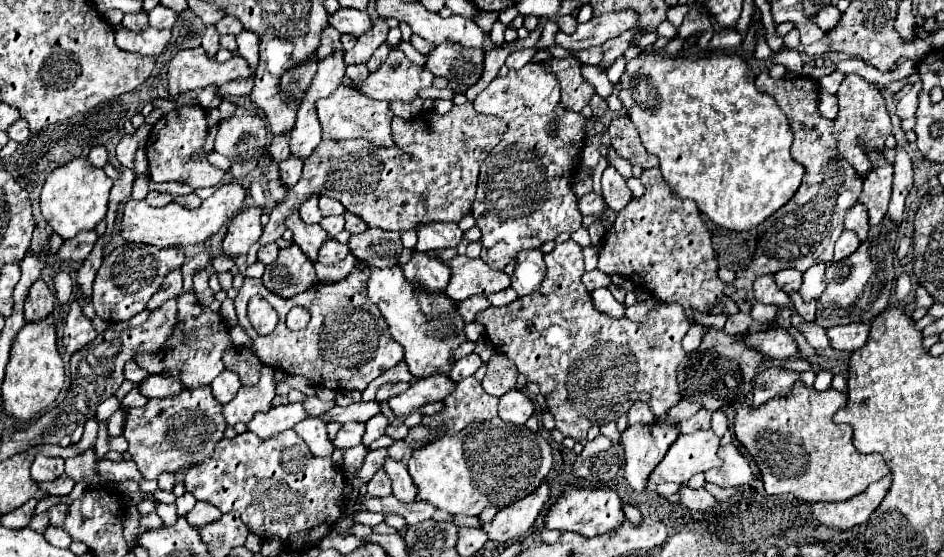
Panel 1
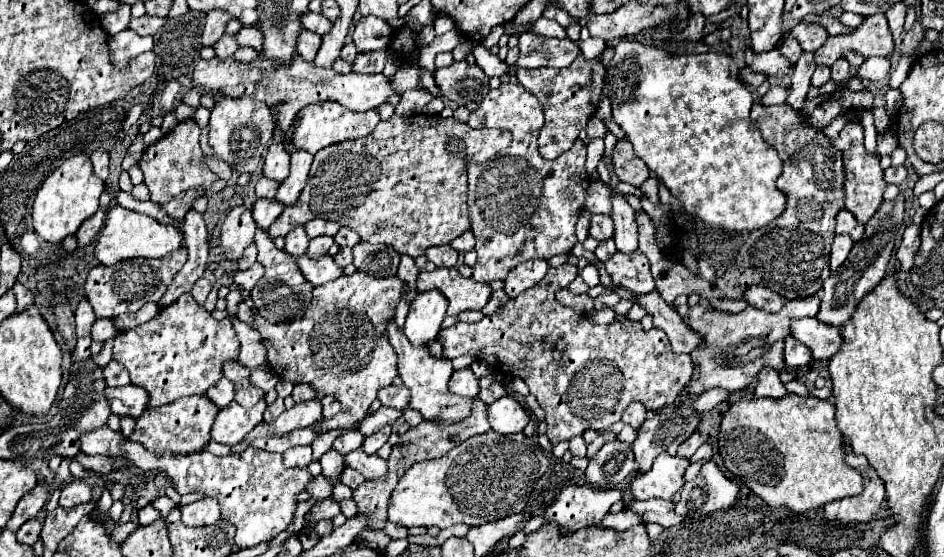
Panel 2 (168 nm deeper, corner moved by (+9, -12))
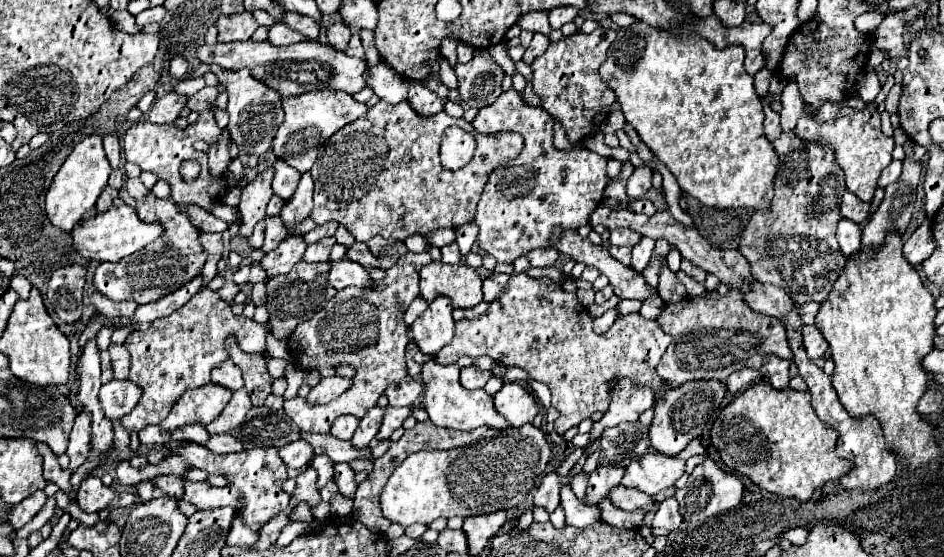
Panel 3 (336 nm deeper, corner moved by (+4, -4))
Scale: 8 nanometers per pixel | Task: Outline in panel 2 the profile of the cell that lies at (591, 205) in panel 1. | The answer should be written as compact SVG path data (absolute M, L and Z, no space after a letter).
M593 215L589 235L597 241L605 241L613 237L613 219L609 215Z

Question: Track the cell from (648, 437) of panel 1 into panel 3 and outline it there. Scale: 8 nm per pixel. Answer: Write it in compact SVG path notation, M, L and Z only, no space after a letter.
M692 381L678 389L666 389L662 399L654 405L654 421L650 425L650 445L654 451L664 455L678 455L694 437L698 437L710 419L710 415L720 407L726 395L726 385L722 381Z

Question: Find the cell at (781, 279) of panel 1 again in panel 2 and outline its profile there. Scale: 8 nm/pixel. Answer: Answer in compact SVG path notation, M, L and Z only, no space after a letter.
M753 285L749 287L745 293L743 293L743 299L751 305L751 307L757 307L757 309L763 309L763 311L769 311L769 313L777 313L783 305L785 305L785 299L775 295L773 291L761 287L761 285Z

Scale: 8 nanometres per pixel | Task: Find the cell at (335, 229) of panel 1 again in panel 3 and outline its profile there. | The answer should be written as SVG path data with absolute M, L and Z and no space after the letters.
M324 237L324 239L308 245L308 247L306 247L306 253L304 253L304 261L308 261L308 263L328 261L330 251L332 251L334 245L336 245L336 239L334 239L334 237Z

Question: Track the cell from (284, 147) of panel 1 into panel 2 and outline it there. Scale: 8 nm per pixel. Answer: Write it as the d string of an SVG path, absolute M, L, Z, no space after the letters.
M261 177L261 179L257 181L257 185L255 185L255 195L257 195L257 199L269 199L269 201L275 201L277 189L279 189L277 183L273 183L273 181L267 179L267 177Z

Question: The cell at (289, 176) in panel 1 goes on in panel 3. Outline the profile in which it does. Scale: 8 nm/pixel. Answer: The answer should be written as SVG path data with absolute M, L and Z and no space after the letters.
M276 215L276 217L266 217L266 219L264 219L264 225L266 225L266 231L264 231L262 251L268 253L270 249L274 249L274 247L286 237L288 229L286 229L286 225L284 225L284 221L282 221L280 215Z

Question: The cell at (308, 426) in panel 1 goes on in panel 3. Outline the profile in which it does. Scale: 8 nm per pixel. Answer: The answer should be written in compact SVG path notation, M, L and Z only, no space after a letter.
M298 439L298 441L282 447L282 449L280 449L280 457L282 457L282 461L284 461L288 467L300 469L300 467L304 467L306 463L312 461L314 449L312 449L312 445L310 445L308 441Z

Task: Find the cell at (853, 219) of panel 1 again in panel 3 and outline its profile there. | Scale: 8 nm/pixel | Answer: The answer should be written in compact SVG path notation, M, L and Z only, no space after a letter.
M846 191L842 195L842 205L840 205L840 215L862 225L870 219L870 203L864 203L860 201L858 197L854 197L854 193Z

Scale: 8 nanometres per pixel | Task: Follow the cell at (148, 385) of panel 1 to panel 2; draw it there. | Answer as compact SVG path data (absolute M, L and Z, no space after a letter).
M125 385L125 387L107 387L105 399L109 401L109 407L119 417L139 417L141 411L145 411L149 395L145 389L139 389L137 385Z

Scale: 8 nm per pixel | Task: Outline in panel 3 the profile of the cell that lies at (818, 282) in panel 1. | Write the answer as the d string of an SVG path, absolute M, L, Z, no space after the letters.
M730 289L726 295L718 291L704 291L698 297L688 295L678 303L666 305L656 321L674 337L658 363L658 375L674 387L700 379L724 381L730 373L746 367L760 369L766 355L794 361L784 323L750 309L738 289Z

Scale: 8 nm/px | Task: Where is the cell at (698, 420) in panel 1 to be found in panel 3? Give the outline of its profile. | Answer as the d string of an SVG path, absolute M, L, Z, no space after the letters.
M692 439L678 457L680 457L680 459L688 459L688 457L692 457L692 455L702 455L704 451L706 451L706 449L702 447L702 443L700 443L698 439Z

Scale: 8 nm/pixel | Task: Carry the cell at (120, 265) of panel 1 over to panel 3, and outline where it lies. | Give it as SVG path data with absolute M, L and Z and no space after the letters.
M148 193L146 199L136 203L136 211L144 221L162 219L166 225L166 237L154 241L154 245L148 245L146 249L140 249L138 253L132 253L130 257L124 257L118 263L100 263L94 275L94 287L112 301L136 301L138 305L146 305L194 279L194 273L200 273L206 263L206 253L198 241L198 229L174 207L170 197L156 199Z

